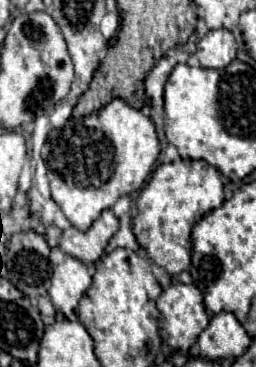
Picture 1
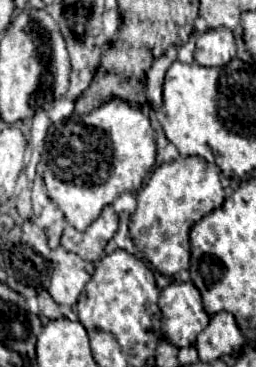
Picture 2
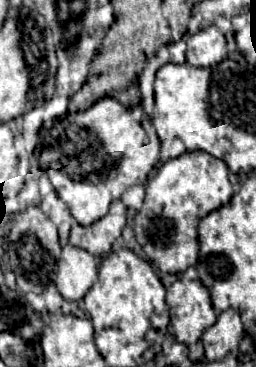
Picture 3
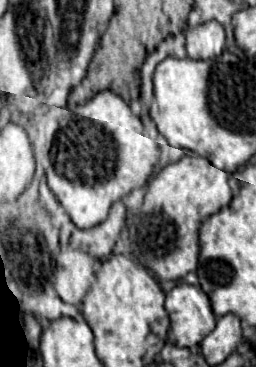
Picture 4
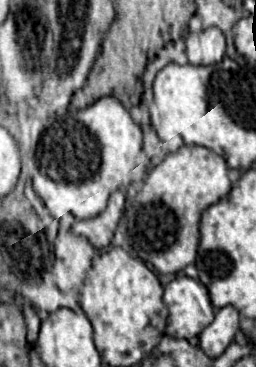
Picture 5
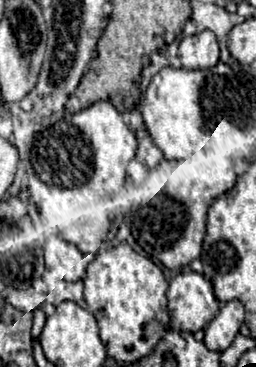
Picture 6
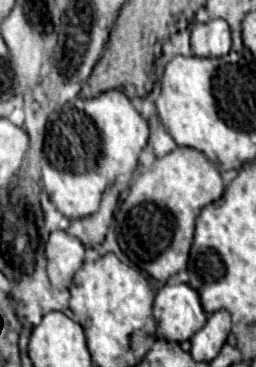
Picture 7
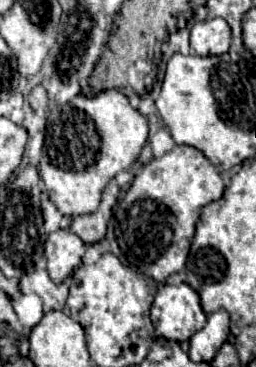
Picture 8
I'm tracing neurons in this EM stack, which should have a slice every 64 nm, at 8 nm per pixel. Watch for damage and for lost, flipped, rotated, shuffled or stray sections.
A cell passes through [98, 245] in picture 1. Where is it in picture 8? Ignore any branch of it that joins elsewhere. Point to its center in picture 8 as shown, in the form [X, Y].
[92, 228]

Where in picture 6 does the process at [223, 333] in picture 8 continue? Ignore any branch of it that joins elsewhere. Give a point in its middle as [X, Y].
[220, 334]

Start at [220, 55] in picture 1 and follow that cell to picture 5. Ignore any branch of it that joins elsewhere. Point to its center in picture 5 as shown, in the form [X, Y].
[206, 49]

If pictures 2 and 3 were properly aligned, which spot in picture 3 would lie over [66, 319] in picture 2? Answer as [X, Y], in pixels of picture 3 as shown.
[74, 317]

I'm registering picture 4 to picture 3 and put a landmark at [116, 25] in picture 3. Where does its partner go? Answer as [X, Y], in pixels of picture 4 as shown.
[116, 20]

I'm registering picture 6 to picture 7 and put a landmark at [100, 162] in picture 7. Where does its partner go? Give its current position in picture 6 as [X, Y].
[87, 173]

